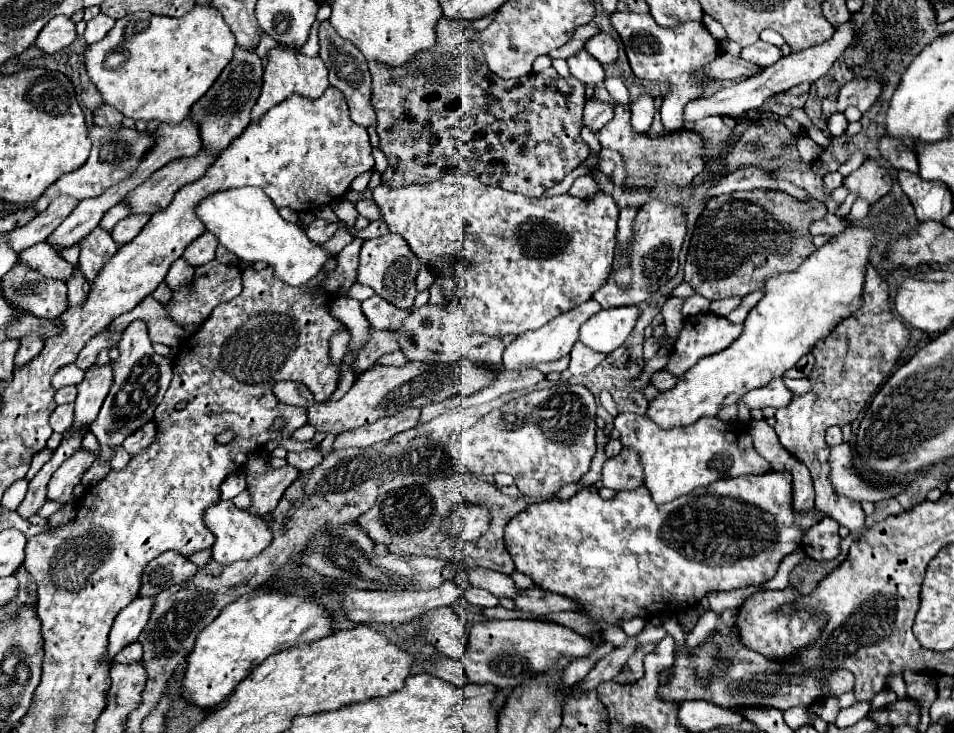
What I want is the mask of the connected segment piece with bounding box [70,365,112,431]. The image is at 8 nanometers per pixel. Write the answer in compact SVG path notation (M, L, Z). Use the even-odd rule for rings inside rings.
M110 365L90 367L86 371L84 381L76 385L78 397L74 401L74 423L72 423L70 431L80 431L96 419L96 415L104 403L104 397L110 391L110 385L112 385Z

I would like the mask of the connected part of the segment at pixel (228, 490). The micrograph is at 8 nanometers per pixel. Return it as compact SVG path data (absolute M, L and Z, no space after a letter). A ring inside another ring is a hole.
M238 471L238 473L232 473L224 479L224 483L220 487L220 491L222 491L220 497L222 499L234 499L244 489L246 489L246 475L242 471Z

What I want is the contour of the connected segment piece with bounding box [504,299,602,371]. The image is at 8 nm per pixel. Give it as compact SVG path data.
M590 299L586 303L582 303L580 307L574 307L572 311L558 315L556 319L548 321L544 327L536 329L536 331L528 331L524 335L518 335L516 341L512 341L506 349L504 349L504 369L506 371L522 371L528 369L530 363L550 363L550 361L558 361L560 357L568 355L572 351L574 345L574 335L578 333L580 325L590 319L594 313L598 313L602 307Z

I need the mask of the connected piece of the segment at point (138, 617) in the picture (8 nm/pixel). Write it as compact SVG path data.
M154 595L152 597L136 597L128 607L124 607L116 615L112 631L110 631L110 645L108 645L108 659L110 661L120 651L120 647L134 643L138 639L138 635L142 633L142 629L150 621L154 599L156 599Z

